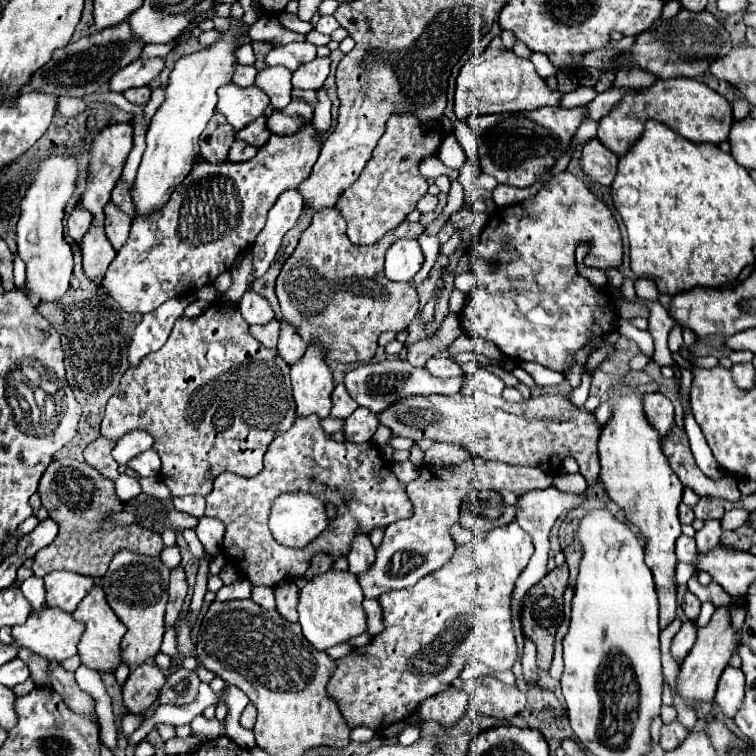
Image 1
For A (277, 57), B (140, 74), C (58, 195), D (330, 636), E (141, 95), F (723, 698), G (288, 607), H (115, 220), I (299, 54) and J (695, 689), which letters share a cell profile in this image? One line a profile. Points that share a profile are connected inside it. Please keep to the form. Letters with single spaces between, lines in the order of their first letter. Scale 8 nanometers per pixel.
A I
B
C
D
E
F
G
H
J

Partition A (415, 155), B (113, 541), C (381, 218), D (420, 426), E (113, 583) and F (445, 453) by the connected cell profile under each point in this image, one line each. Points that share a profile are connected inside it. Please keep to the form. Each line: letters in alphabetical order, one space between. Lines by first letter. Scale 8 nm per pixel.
A C
B
D
E
F

